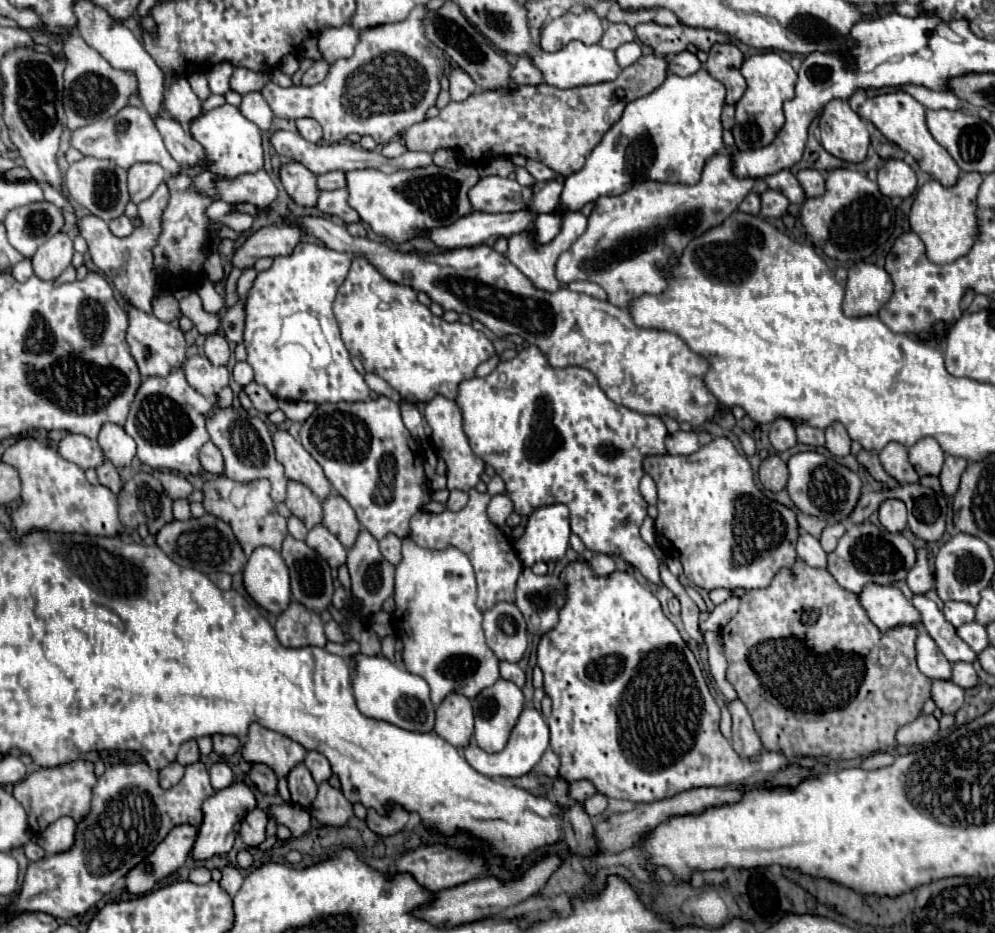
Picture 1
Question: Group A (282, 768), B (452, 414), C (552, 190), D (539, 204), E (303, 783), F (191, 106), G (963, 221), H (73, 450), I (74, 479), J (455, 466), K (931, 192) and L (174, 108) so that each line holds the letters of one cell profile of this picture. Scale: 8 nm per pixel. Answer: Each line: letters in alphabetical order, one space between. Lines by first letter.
A
B J
C D
E
F L
G K
H
I

